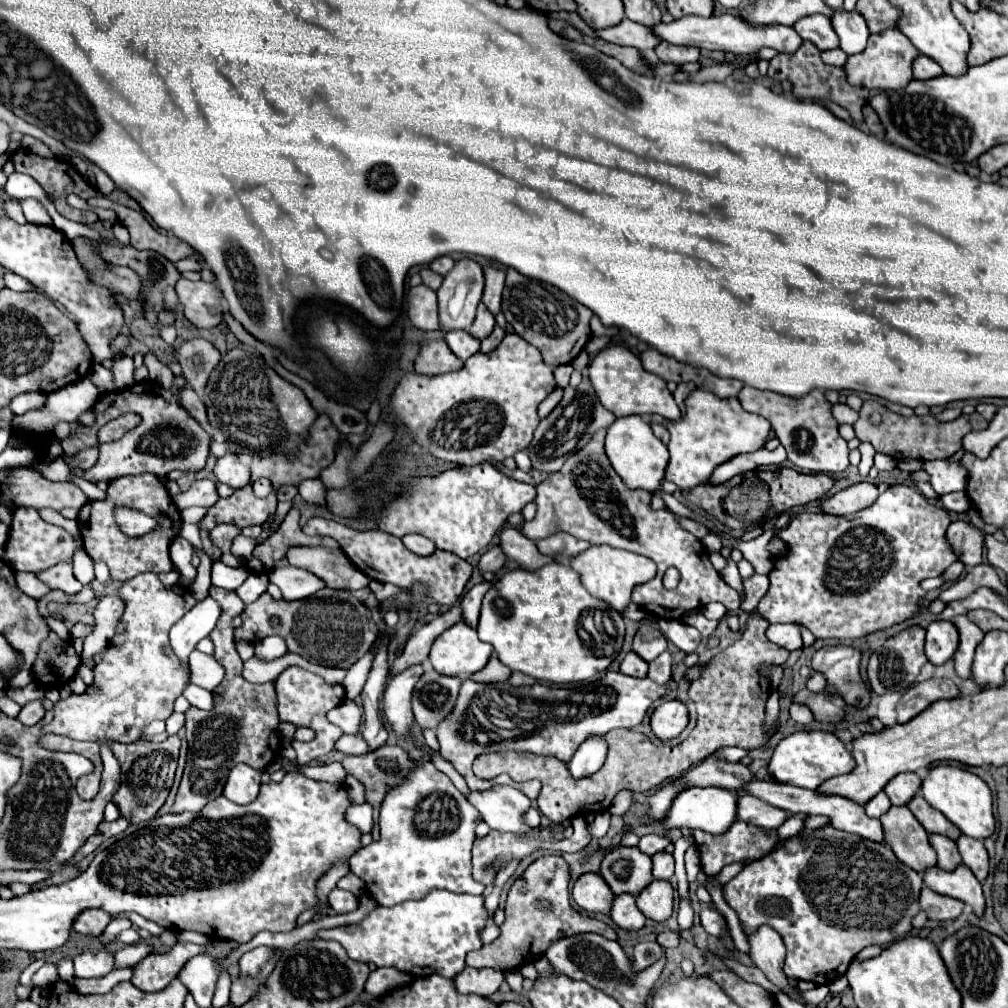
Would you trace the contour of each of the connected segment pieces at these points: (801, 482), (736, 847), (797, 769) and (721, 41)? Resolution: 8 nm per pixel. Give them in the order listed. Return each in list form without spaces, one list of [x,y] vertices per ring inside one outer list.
[[[794,468],[764,470],[762,480],[770,486],[772,508],[778,514],[794,506],[818,500],[834,484],[834,480],[828,474],[804,474]]]
[[[746,822],[732,824],[732,828],[728,828],[728,832],[720,834],[720,836],[714,836],[714,834],[708,834],[702,830],[694,830],[694,840],[696,840],[696,848],[700,852],[702,868],[708,876],[718,874],[726,864],[732,864],[738,860],[758,860],[758,858],[766,856],[772,850],[772,846],[778,842],[778,838],[772,830],[764,830],[764,828],[752,826],[752,824],[746,824]]]
[[[796,732],[780,740],[774,756],[768,764],[770,776],[780,784],[792,784],[798,788],[816,790],[824,780],[846,774],[854,768],[852,754],[832,732]]]
[[[722,14],[722,16],[710,16],[710,18],[700,18],[700,16],[684,16],[680,20],[672,20],[670,24],[656,24],[654,32],[670,42],[670,44],[682,44],[682,46],[696,46],[696,48],[706,48],[706,50],[722,50],[722,52],[732,52],[732,54],[756,54],[762,48],[774,48],[776,52],[786,52],[792,54],[802,45],[802,38],[792,26],[756,26],[748,24],[744,18],[734,16],[734,14]]]

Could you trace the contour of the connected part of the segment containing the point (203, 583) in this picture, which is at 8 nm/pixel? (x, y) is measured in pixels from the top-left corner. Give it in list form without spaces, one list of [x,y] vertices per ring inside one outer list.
[[[198,552],[200,556],[200,566],[198,566],[198,576],[194,580],[194,584],[190,586],[192,596],[196,600],[202,600],[208,596],[208,588],[210,588],[210,568],[212,568],[212,558],[204,552]]]

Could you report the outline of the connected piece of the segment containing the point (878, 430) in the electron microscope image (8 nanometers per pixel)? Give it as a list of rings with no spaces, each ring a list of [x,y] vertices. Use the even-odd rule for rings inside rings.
[[[866,400],[860,408],[860,418],[854,424],[854,430],[856,430],[858,440],[870,442],[876,448],[876,452],[882,452],[882,454],[888,454],[888,456],[894,456],[894,458],[898,458],[898,454],[900,454],[902,458],[938,460],[938,458],[948,458],[962,448],[964,434],[968,430],[974,430],[972,424],[976,424],[976,428],[978,428],[978,422],[974,418],[976,416],[964,416],[962,414],[960,418],[956,418],[954,422],[948,422],[948,424],[936,422],[936,418],[932,414],[906,418],[906,416],[900,416],[900,414],[888,410],[884,404],[880,404],[876,400]],[[872,412],[878,412],[882,416],[878,426],[870,424],[870,414]]]

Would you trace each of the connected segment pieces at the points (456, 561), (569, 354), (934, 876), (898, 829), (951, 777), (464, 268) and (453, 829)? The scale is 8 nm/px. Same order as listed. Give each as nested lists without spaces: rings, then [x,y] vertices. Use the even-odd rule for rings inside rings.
[[[310,518],[304,526],[304,534],[306,536],[322,534],[334,538],[340,544],[340,548],[346,552],[346,556],[356,564],[356,568],[360,568],[372,580],[390,582],[400,588],[408,588],[414,582],[424,582],[428,586],[430,596],[444,606],[454,606],[454,602],[460,598],[464,590],[464,584],[472,574],[472,566],[466,560],[460,560],[454,552],[444,552],[436,548],[436,552],[430,556],[418,556],[410,552],[400,538],[380,530],[354,530],[334,520]]]
[[[508,268],[506,272],[506,286],[502,294],[502,312],[506,316],[506,322],[512,326],[512,330],[528,340],[532,346],[536,346],[542,354],[544,364],[556,368],[560,364],[570,364],[586,346],[590,340],[590,318],[592,310],[576,302],[574,298],[562,294],[558,288],[550,284],[542,284],[538,280],[526,278],[518,274],[516,270]],[[558,308],[560,308],[560,320],[558,320]]]
[[[958,864],[952,872],[942,872],[940,866],[930,868],[928,872],[924,872],[924,884],[934,892],[940,892],[970,904],[974,912],[982,916],[984,912],[982,884],[976,880],[976,876],[972,876],[966,864]]]
[[[892,806],[880,818],[880,822],[884,830],[884,842],[894,850],[898,860],[916,872],[936,866],[936,852],[928,842],[928,832],[924,832],[924,826],[920,826],[906,806]]]
[[[938,764],[928,770],[926,778],[922,780],[920,794],[928,800],[928,804],[932,804],[932,808],[940,810],[952,824],[956,824],[962,834],[966,834],[970,838],[978,838],[978,840],[984,840],[994,834],[996,826],[994,826],[994,812],[992,812],[994,810],[992,792],[980,776],[968,772],[960,766]]]
[[[462,258],[460,262],[456,262],[456,266],[452,268],[452,272],[444,278],[442,286],[438,288],[436,296],[438,296],[438,308],[446,308],[448,300],[452,298],[456,286],[460,282],[466,282],[470,284],[470,292],[466,296],[466,304],[464,304],[464,310],[460,314],[460,318],[456,318],[452,324],[454,330],[468,330],[472,320],[474,320],[474,314],[476,314],[476,306],[482,298],[482,286],[484,286],[484,276],[482,276],[482,268],[470,260],[470,258]]]
[[[416,762],[408,776],[390,790],[380,806],[380,840],[360,848],[350,858],[350,870],[366,882],[368,896],[376,898],[380,906],[394,906],[406,900],[420,900],[430,890],[450,890],[456,894],[482,894],[484,886],[472,880],[470,850],[474,842],[474,822],[480,818],[476,808],[460,794],[452,780],[440,772],[432,762]]]

